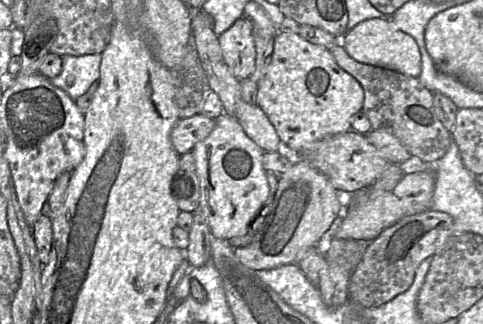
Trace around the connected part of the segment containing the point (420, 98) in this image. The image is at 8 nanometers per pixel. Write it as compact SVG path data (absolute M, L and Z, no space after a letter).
M342 45L330 49L341 69L353 76L364 91L363 112L372 130L386 131L395 136L408 150L423 162L434 165L450 147L451 132L438 119L433 106L433 93L418 80L401 73L360 63L348 55Z

